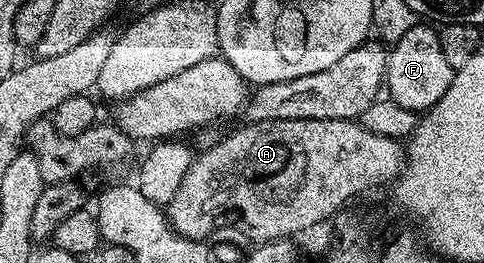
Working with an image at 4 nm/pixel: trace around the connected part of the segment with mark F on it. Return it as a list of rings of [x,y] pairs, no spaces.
[[[418,21],[414,28],[404,33],[389,48],[384,91],[389,99],[400,105],[400,109],[425,113],[432,105],[436,105],[436,101],[440,101],[440,97],[444,97],[444,93],[448,93],[448,85],[452,85],[455,70],[455,67],[448,65],[448,60],[440,50],[438,31],[433,26]]]

